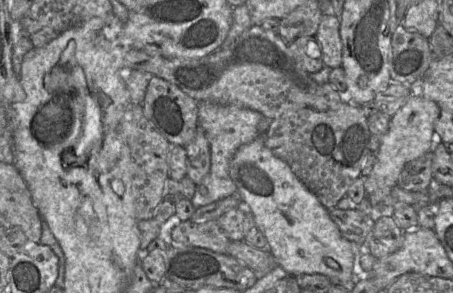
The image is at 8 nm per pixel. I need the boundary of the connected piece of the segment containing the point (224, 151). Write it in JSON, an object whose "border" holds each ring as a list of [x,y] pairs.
{"border":[[[198,101],[198,125],[204,130],[209,143],[210,170],[196,185],[196,191],[191,199],[195,209],[236,193],[236,185],[229,175],[229,163],[240,146],[260,136],[258,124],[262,117],[261,113],[239,105]]]}

